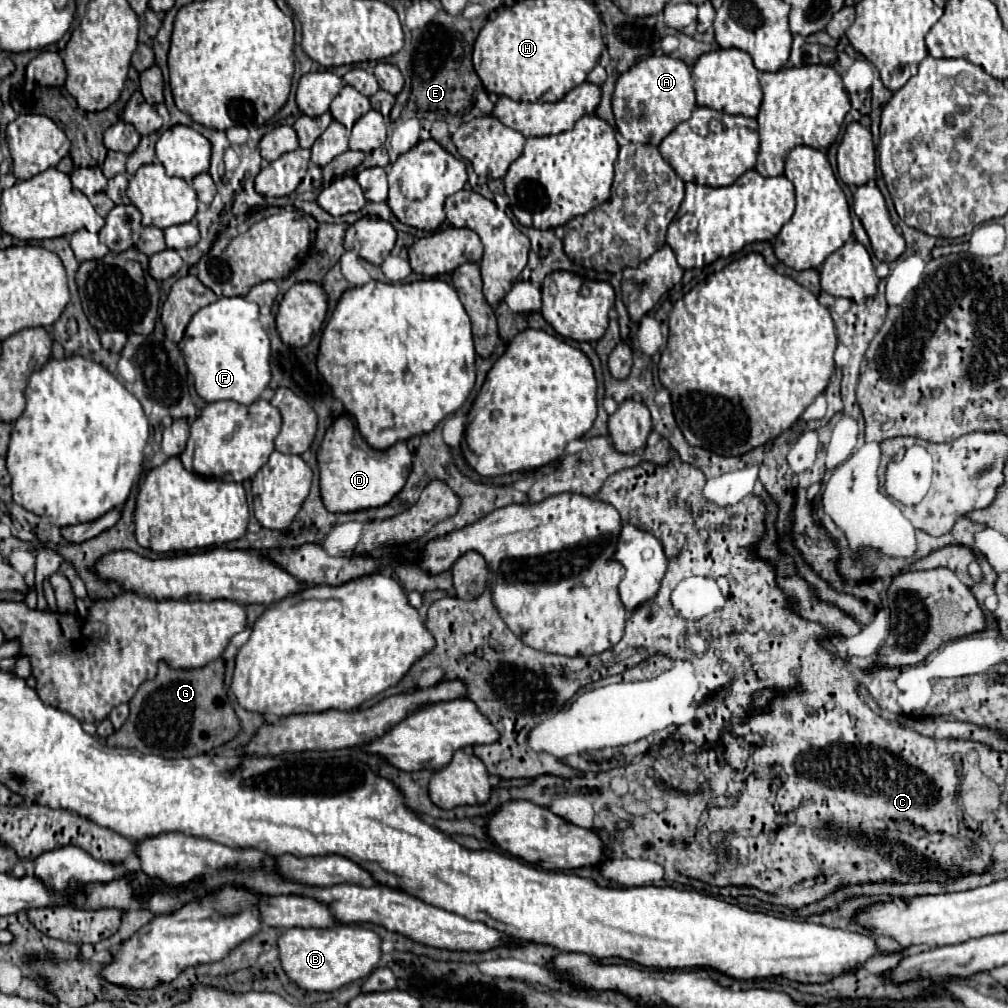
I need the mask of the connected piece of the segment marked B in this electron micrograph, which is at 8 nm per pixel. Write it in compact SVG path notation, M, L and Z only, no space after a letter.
M335 924L331 928L289 928L285 930L279 940L279 958L285 974L303 990L313 990L313 992L335 992L355 980L367 978L379 958L381 958L381 938L363 926L353 926L353 924Z

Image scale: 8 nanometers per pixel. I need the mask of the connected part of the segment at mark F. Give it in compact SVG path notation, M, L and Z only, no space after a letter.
M219 298L201 308L189 322L181 340L187 370L193 376L195 390L205 402L233 400L251 404L259 400L261 392L271 380L269 368L269 338L259 322L259 306L245 298Z

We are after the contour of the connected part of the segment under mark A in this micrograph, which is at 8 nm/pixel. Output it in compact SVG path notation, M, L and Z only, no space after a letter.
M649 56L617 78L611 106L617 130L625 140L659 146L661 140L677 124L689 120L697 108L691 70L685 62L671 56Z

